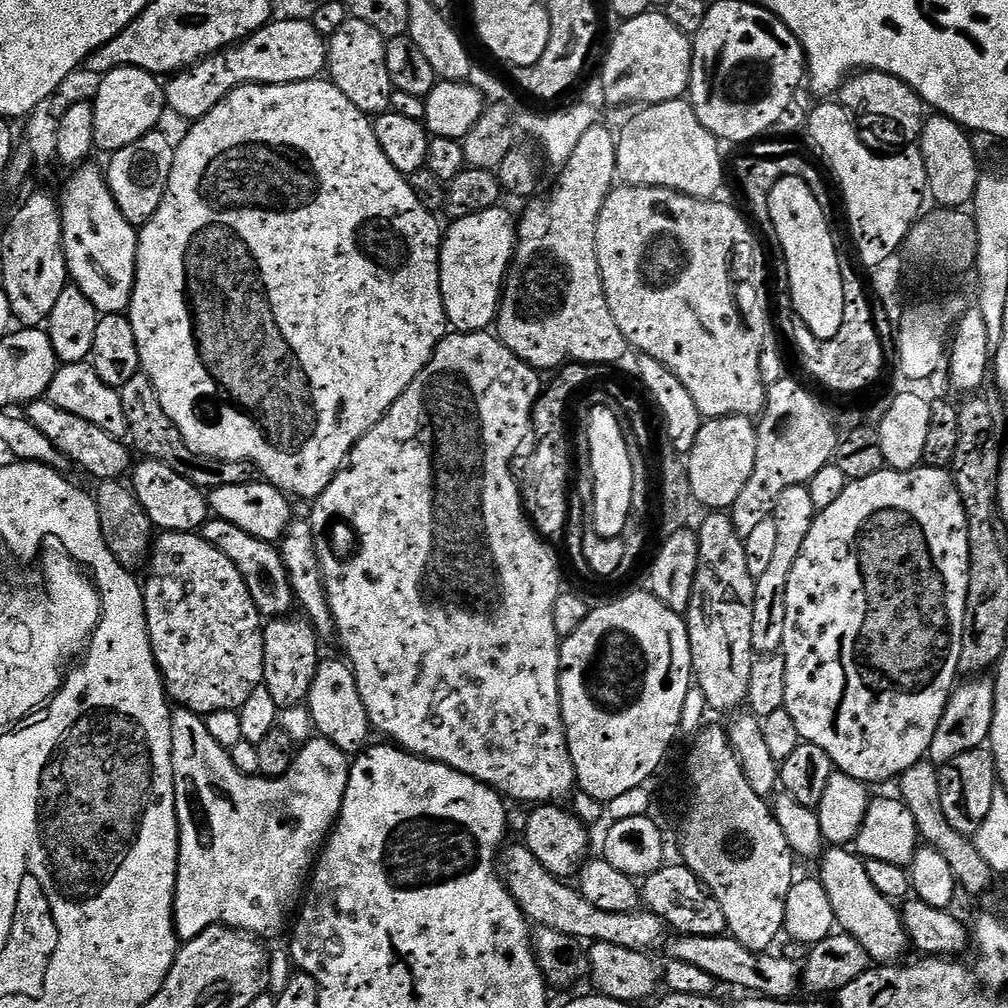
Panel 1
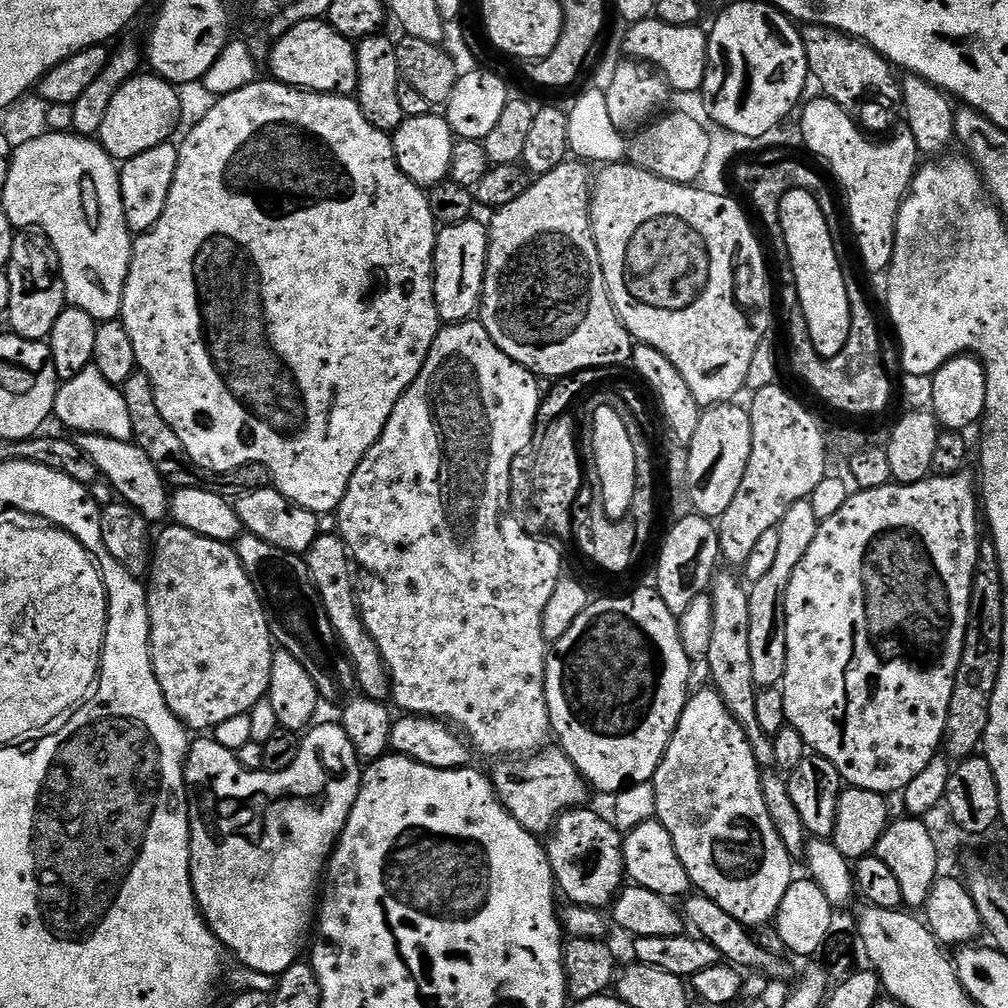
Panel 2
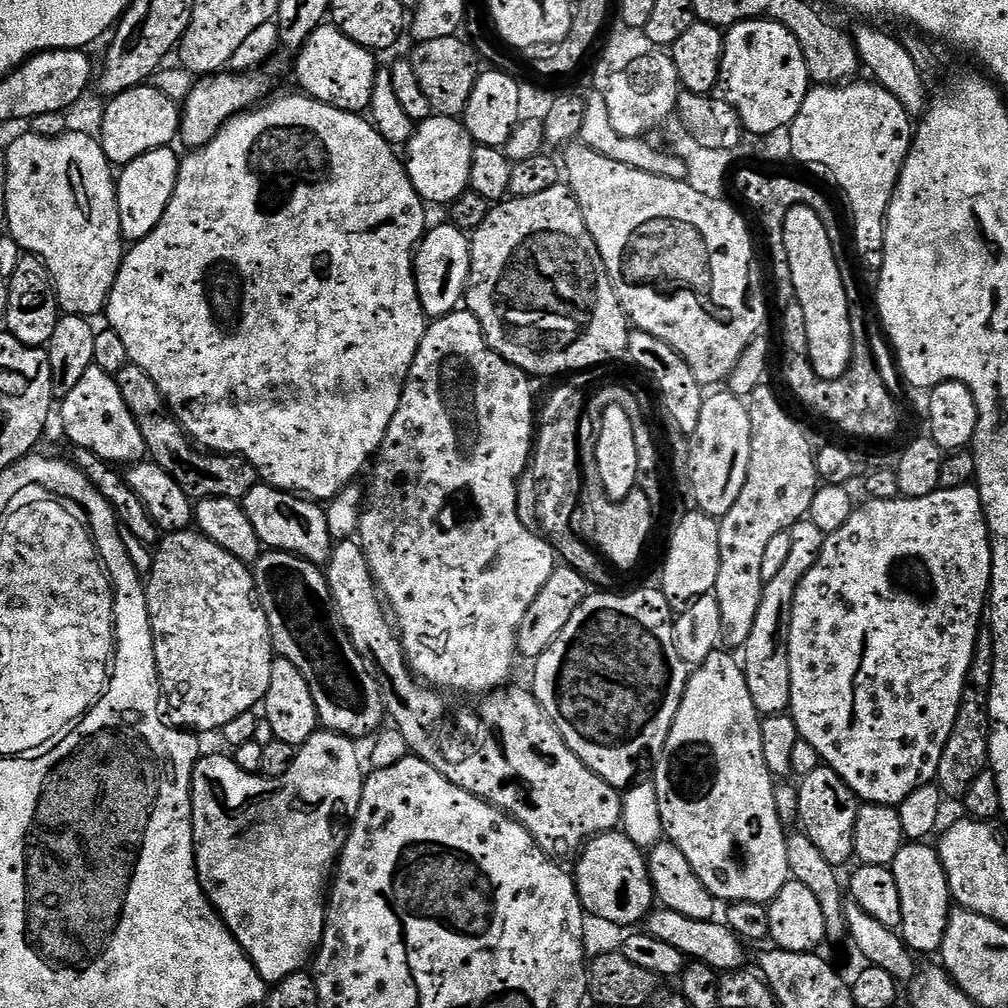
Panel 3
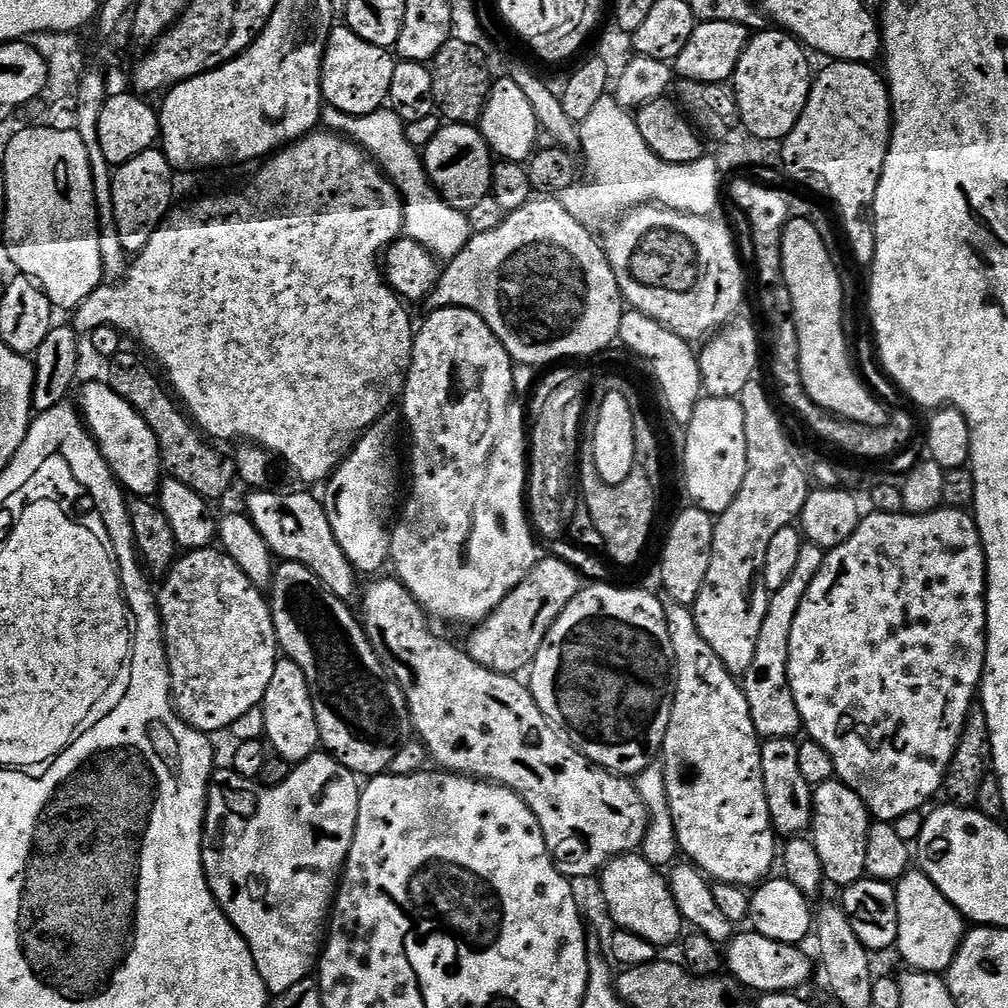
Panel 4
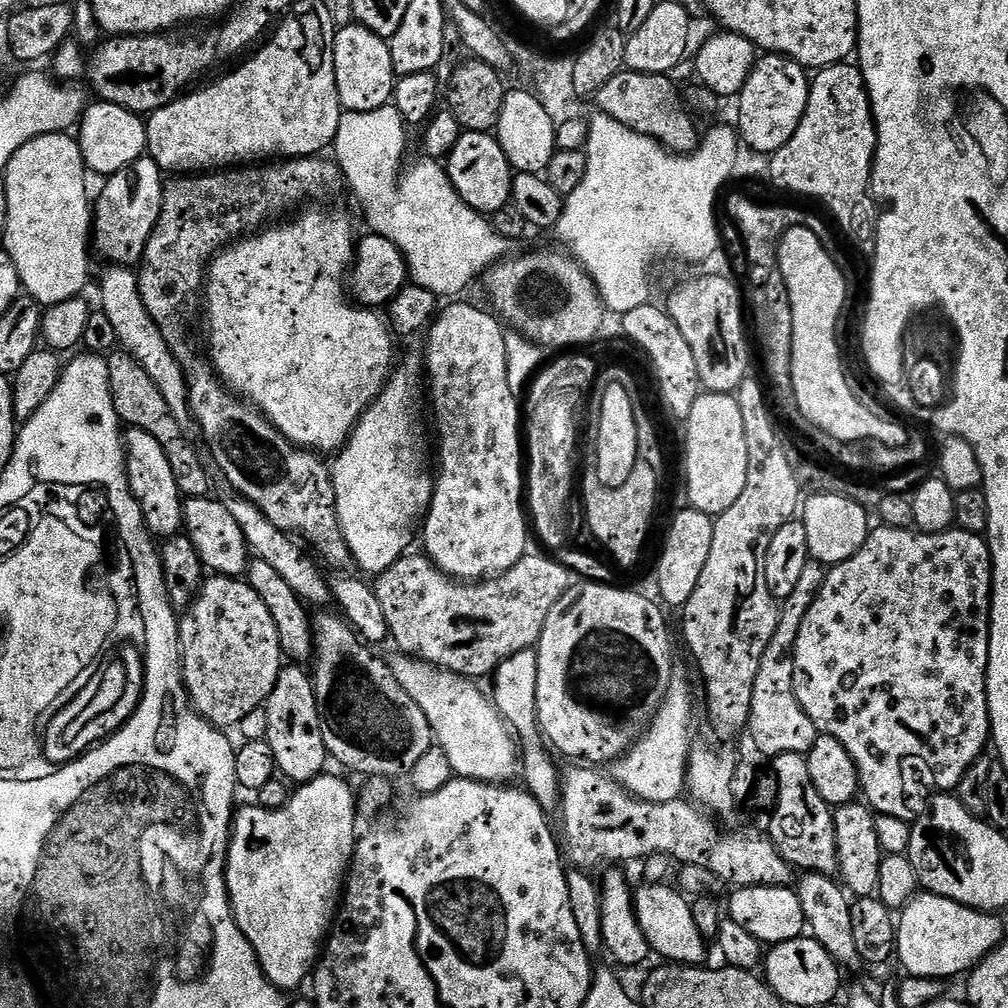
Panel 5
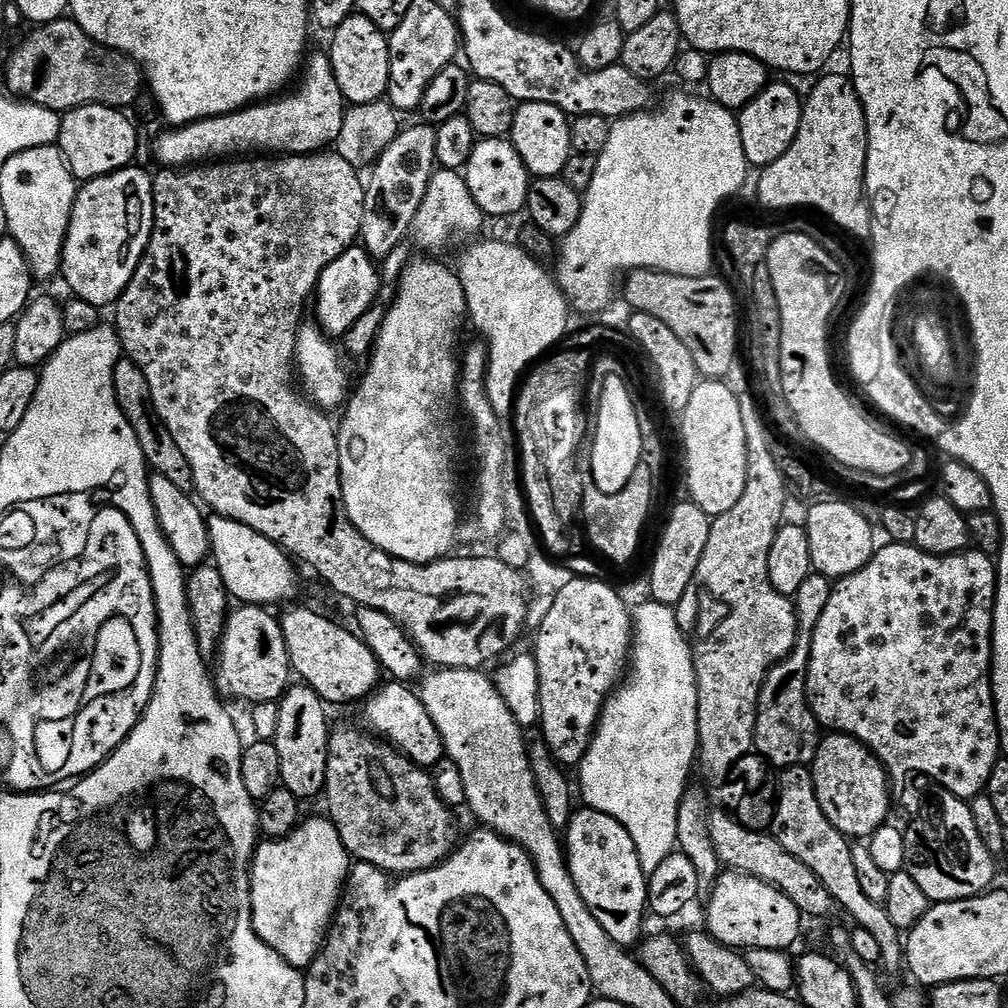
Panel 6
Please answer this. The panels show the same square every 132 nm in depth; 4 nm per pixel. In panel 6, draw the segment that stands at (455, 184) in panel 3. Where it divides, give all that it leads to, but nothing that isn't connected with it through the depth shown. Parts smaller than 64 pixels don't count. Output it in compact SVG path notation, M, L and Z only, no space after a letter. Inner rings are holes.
M477 139L470 154L470 162L462 169L462 175L474 202L485 217L512 216L515 212L525 211L530 177L522 158L518 158L518 150L514 150L511 139Z

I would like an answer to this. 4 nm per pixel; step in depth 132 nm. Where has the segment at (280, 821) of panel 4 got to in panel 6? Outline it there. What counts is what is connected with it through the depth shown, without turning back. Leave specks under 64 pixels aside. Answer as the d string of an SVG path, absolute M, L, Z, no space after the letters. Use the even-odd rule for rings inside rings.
M331 819L308 820L280 840L265 839L252 853L254 930L290 966L306 970L324 946L344 886L350 857Z

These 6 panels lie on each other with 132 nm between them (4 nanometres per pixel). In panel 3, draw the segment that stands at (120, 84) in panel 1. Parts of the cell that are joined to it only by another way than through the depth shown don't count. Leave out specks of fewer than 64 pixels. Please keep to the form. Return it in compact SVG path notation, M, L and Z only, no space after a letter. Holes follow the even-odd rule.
M152 87L131 88L122 94L111 97L105 104L108 105L105 106L104 117L100 120L98 139L102 150L106 154L108 163L113 166L129 164L134 158L138 158L155 148L167 148L179 137L181 105Z

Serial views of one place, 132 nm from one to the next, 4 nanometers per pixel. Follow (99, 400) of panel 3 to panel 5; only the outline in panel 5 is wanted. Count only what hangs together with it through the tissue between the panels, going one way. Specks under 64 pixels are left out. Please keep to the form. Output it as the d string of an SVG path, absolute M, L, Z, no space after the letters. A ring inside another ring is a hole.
M128 428L124 436L124 451L130 490L138 506L142 506L148 531L156 538L177 535L184 527L185 497L181 496L178 490L178 482L174 482L174 474L166 458L166 450L162 450L162 446L158 446L157 440L152 435L146 434L146 430Z

